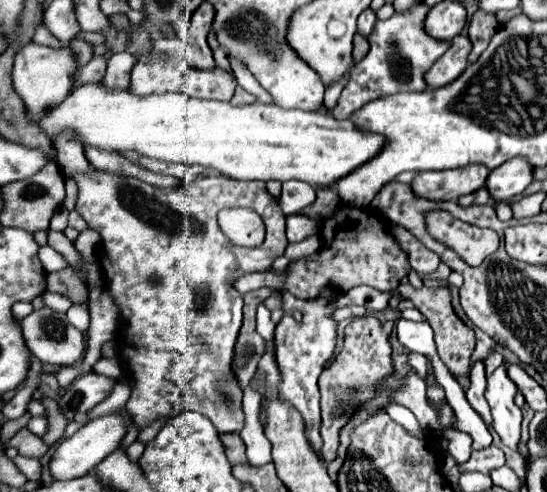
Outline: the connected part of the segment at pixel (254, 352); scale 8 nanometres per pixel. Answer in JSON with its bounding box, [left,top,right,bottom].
[232,287,274,389]

